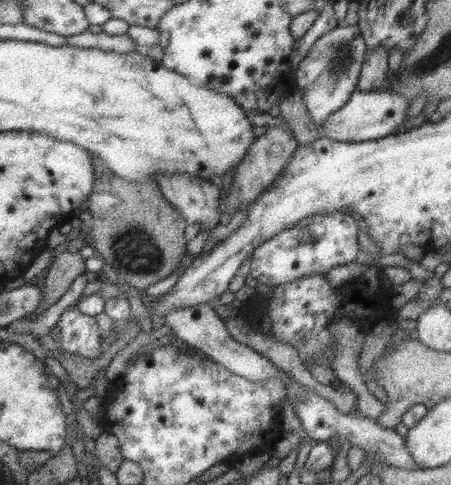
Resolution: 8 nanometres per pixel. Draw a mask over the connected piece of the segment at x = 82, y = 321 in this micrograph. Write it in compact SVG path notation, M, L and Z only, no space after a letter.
M76 306L63 310L55 327L59 330L59 345L64 351L89 359L100 356L100 341L96 340L95 346L92 317L80 313Z

